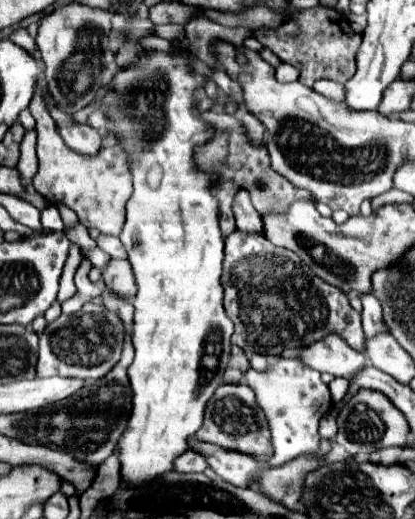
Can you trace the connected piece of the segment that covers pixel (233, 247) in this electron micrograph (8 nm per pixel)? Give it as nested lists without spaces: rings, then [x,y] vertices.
[[[234,229],[224,237],[224,269],[222,269],[222,287],[224,287],[224,309],[234,323],[232,345],[238,345],[246,353],[262,353],[270,357],[292,357],[300,347],[320,341],[328,333],[338,333],[350,343],[352,349],[364,351],[364,331],[360,313],[354,311],[348,303],[346,293],[338,287],[318,279],[308,265],[304,265],[294,251],[274,247],[262,233],[244,233]]]

